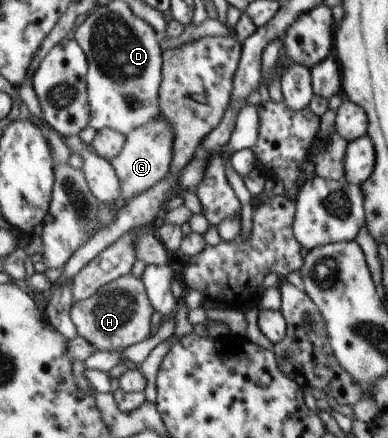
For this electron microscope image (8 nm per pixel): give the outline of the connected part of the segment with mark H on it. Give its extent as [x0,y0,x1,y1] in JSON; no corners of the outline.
[72,273,157,352]

